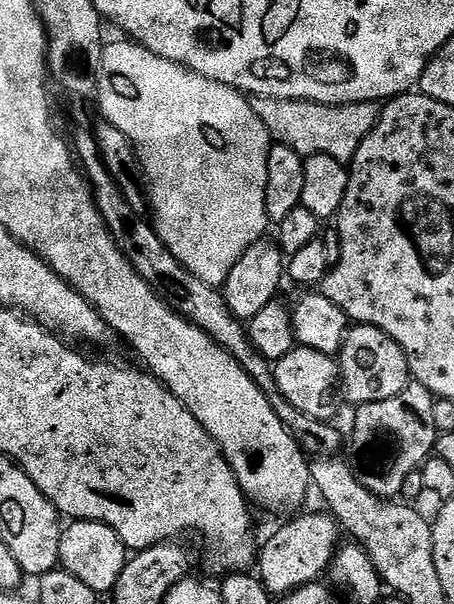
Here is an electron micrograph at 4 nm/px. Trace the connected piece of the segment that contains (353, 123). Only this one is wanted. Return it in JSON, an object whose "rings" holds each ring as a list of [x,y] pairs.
{"rings":[[[309,100],[283,101],[284,128],[272,132],[272,140],[293,148],[301,157],[326,154],[341,162],[351,162],[358,146],[380,119],[380,108],[371,104],[315,104]]]}

